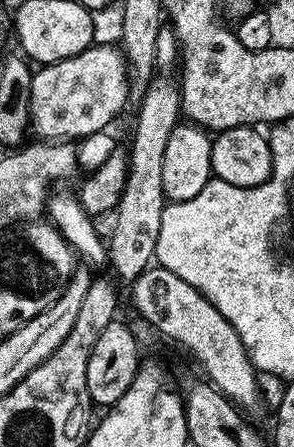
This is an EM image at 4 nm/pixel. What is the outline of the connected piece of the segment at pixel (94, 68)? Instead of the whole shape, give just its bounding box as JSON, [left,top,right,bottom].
[31,43,129,142]

